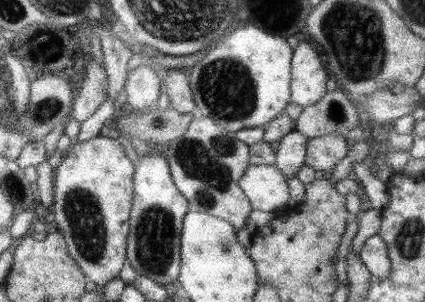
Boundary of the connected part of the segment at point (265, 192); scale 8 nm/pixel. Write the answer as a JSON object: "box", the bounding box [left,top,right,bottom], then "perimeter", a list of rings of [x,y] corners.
{"box":[238,164,289,212],"perimeter":[[[249,164],[238,184],[253,210],[275,212],[289,201],[287,178],[274,165]]]}

